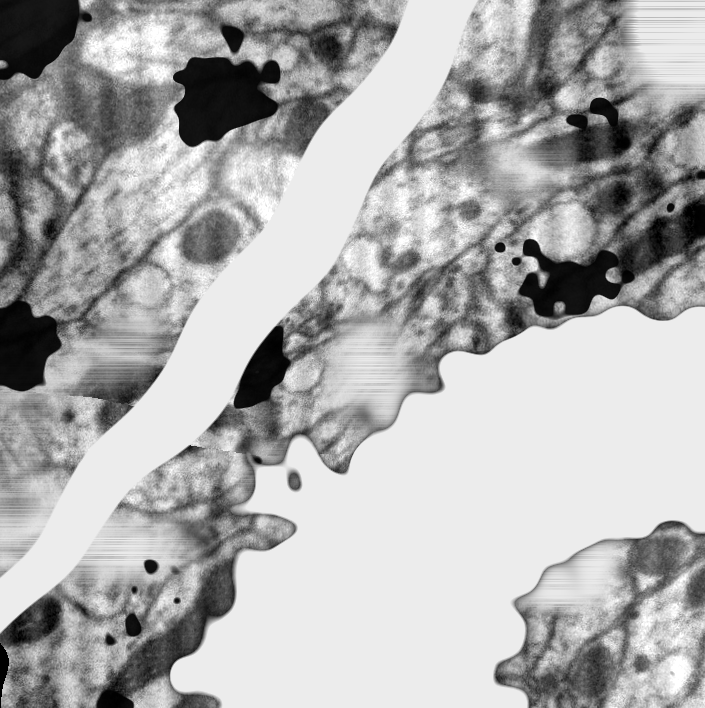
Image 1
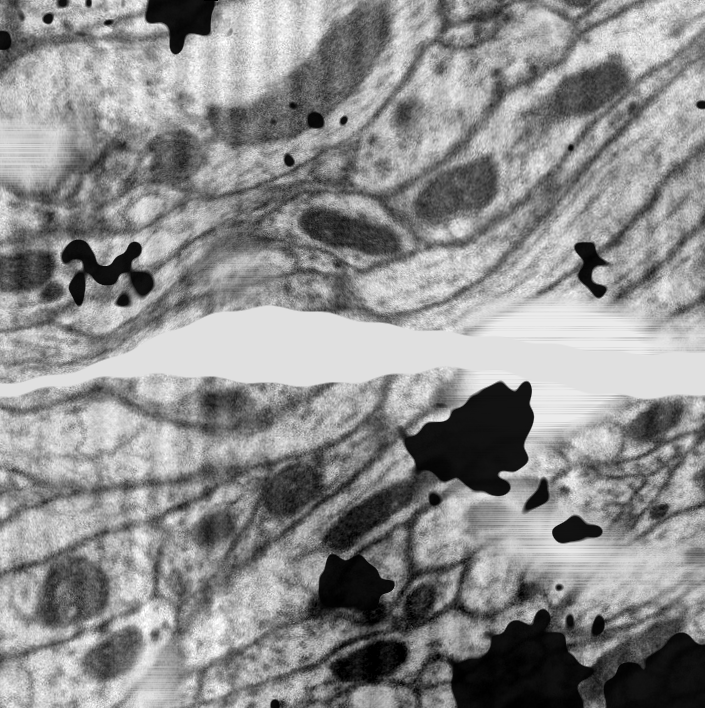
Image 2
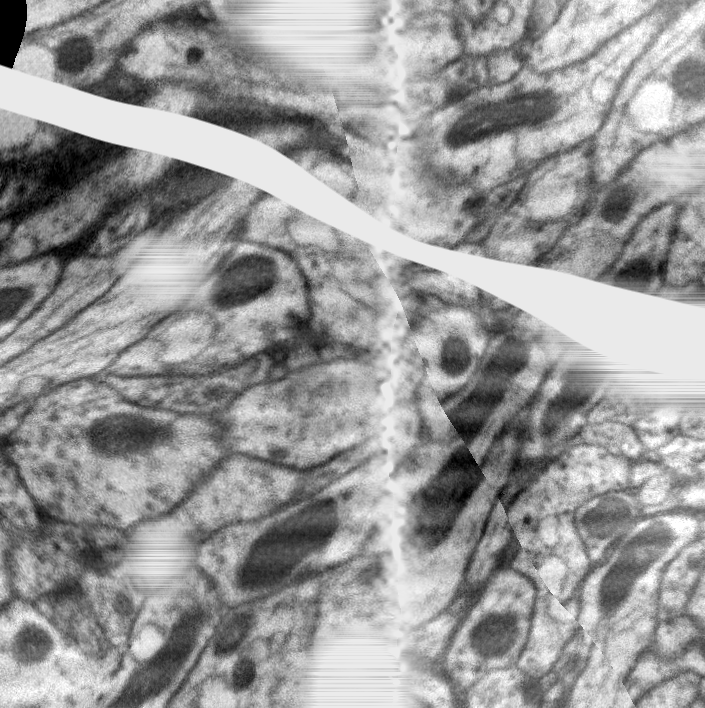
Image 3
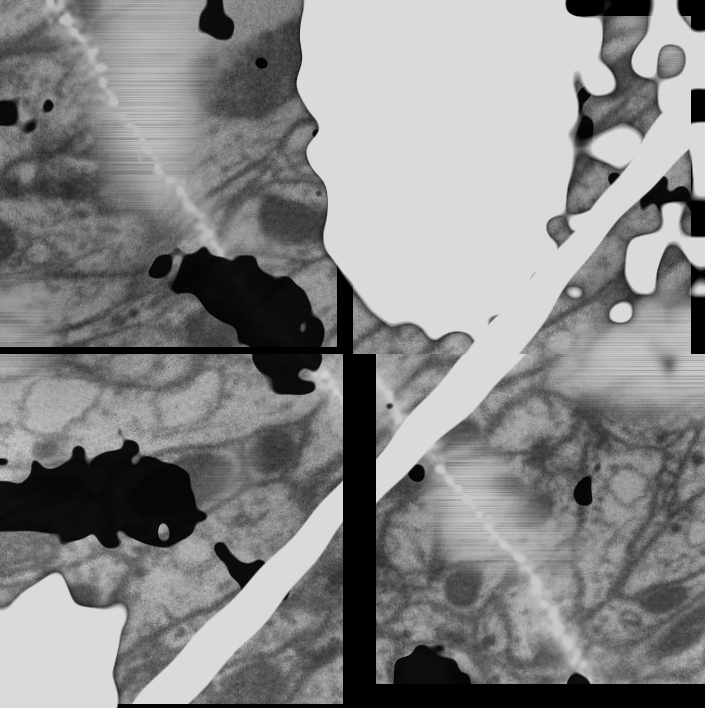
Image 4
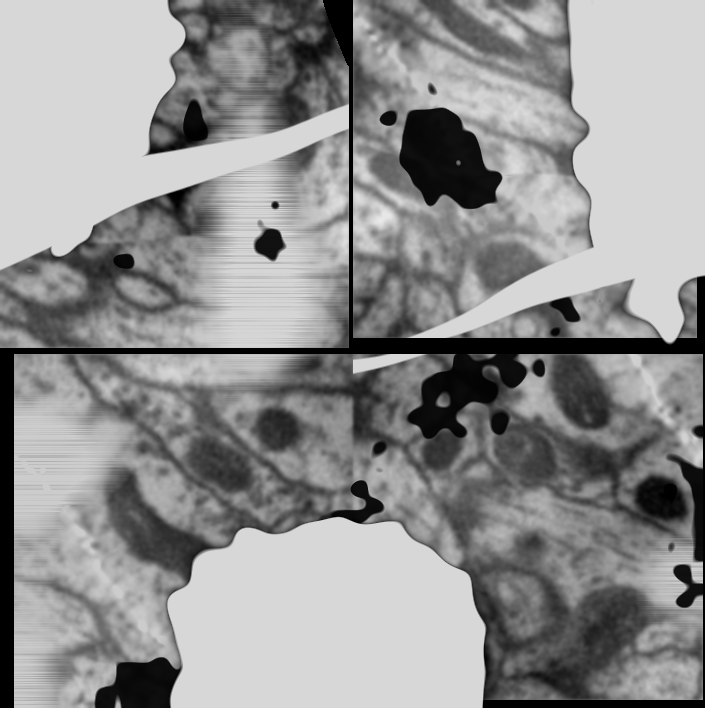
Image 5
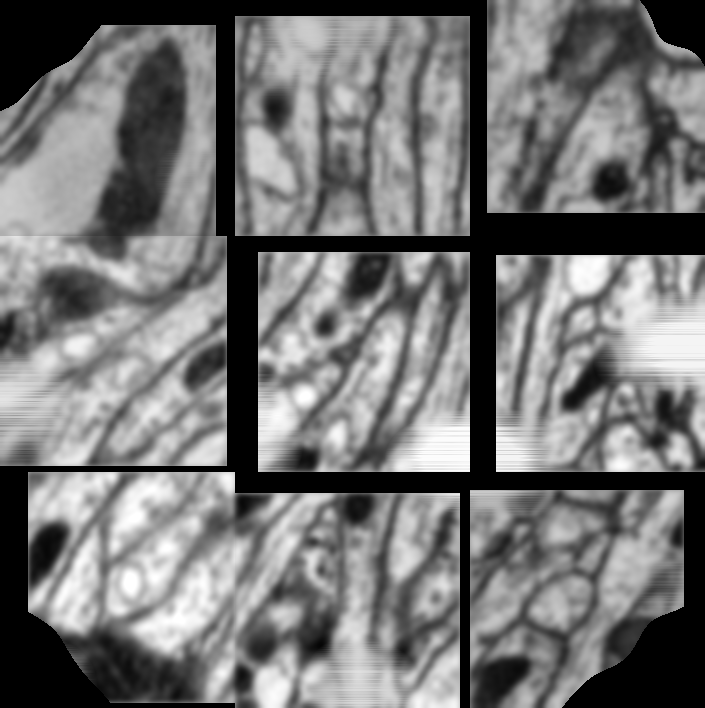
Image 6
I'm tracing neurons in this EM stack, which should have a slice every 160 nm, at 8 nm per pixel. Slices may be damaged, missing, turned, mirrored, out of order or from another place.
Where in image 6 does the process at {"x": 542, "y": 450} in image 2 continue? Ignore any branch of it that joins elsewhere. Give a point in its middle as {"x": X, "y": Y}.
{"x": 584, "y": 319}

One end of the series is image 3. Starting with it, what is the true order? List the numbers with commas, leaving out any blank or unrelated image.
3, 1, 5, 4, 2, 6

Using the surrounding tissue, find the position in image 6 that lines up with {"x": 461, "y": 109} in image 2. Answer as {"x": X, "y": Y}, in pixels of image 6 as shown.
{"x": 287, "y": 126}

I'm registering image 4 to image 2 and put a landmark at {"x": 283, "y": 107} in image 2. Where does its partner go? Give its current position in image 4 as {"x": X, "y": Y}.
{"x": 278, "y": 69}

